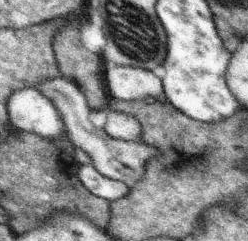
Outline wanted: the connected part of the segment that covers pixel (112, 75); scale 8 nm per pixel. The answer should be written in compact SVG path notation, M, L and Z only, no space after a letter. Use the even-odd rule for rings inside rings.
M106 62L105 66L105 87L110 98L131 102L142 101L145 97L154 97L156 101L169 103L161 79L150 70L134 66L119 66L114 62Z

